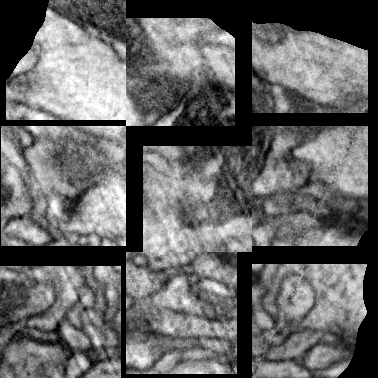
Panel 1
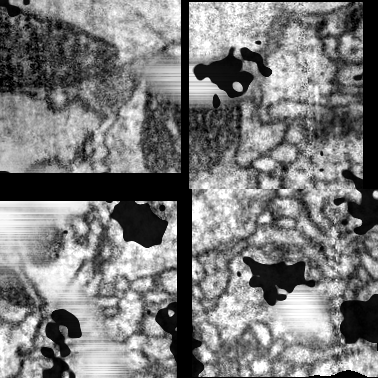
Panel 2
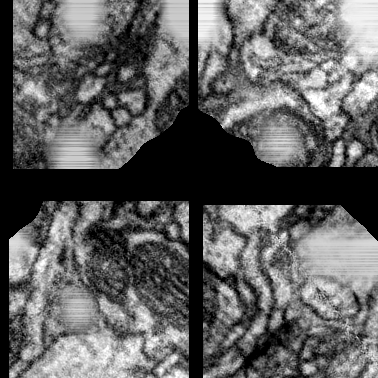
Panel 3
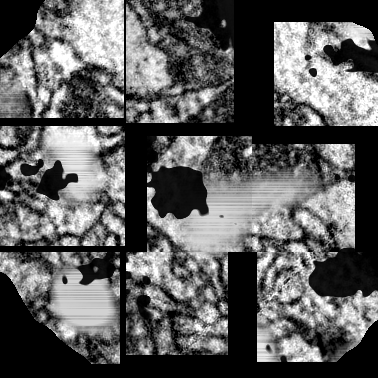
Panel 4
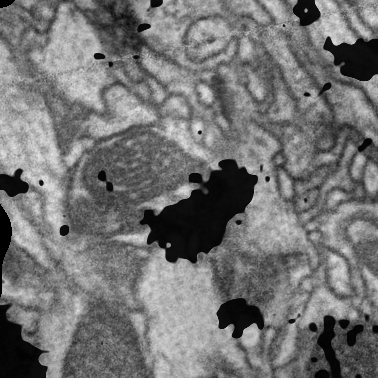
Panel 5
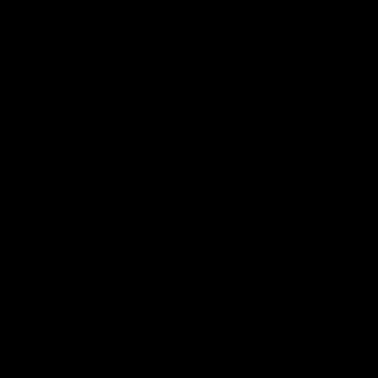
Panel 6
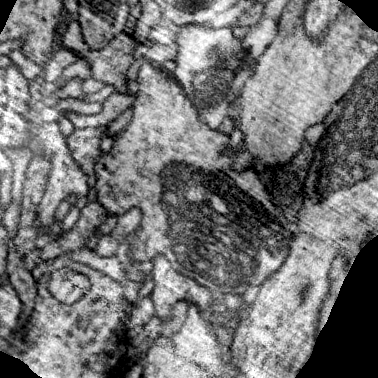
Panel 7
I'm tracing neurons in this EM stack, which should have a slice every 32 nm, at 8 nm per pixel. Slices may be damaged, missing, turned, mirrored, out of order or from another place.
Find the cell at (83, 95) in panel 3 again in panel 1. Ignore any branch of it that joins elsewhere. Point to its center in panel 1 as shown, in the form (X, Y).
(71, 337)

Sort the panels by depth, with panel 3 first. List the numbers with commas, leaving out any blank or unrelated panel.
3, 5, 1, 7, 4, 2

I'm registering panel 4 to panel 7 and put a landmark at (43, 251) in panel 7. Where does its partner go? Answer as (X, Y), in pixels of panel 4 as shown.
(219, 299)

